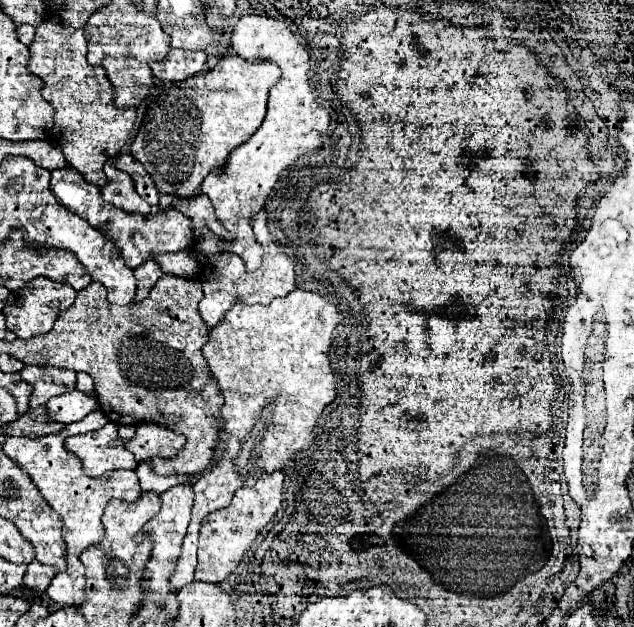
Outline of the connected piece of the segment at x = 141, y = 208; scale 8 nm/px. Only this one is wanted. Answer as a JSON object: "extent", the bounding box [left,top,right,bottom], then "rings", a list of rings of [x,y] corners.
{"extent":[101,156,153,214],"rings":[[[115,156],[105,162],[105,176],[109,178],[109,182],[101,188],[105,202],[131,214],[151,214],[153,208],[137,194],[133,180],[123,170],[119,170],[113,160]]]}

